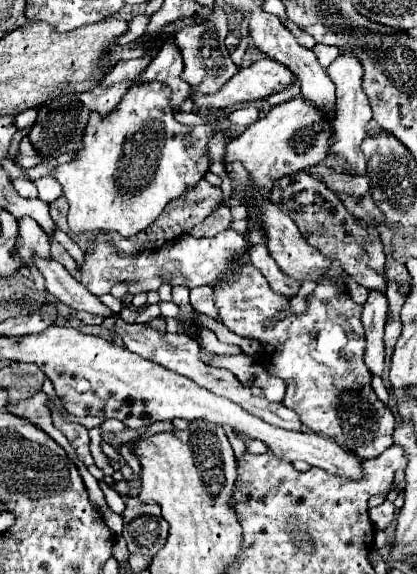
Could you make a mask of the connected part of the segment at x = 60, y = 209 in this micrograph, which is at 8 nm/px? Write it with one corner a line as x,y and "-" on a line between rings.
58,197
56,201
52,201
50,203
50,215
52,215
52,219
56,219
56,225
64,231
64,233
68,233
70,229
68,229
68,223
66,223
66,215
68,215
68,201
64,199
64,197

